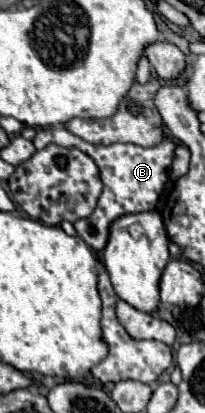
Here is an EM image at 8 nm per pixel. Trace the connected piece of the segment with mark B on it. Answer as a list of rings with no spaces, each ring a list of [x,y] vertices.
[[[64,126],[38,130],[38,134],[34,138],[34,146],[38,150],[42,150],[48,144],[58,144],[58,146],[64,146],[64,148],[76,148],[76,150],[88,154],[100,170],[100,180],[102,180],[104,188],[102,188],[102,194],[98,198],[98,204],[88,218],[80,218],[80,220],[74,222],[74,228],[76,228],[78,236],[94,252],[102,252],[106,248],[108,230],[110,230],[110,224],[116,218],[120,218],[124,214],[148,212],[148,210],[156,208],[156,202],[162,194],[162,188],[168,182],[168,168],[172,166],[174,150],[176,150],[176,144],[168,138],[164,142],[160,142],[160,146],[154,146],[154,148],[140,148],[140,146],[132,146],[132,144],[96,146],[96,144],[90,144],[90,142],[84,142],[80,136],[72,134]]]

